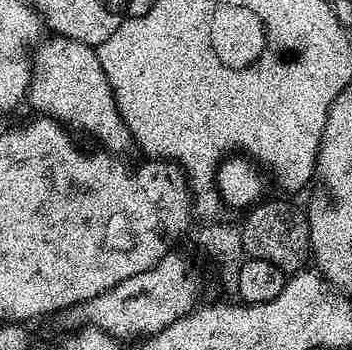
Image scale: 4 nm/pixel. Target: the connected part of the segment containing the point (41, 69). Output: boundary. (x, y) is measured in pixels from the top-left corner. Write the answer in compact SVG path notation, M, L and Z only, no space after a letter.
M47 36L32 54L28 105L35 109L35 114L51 117L53 121L65 125L75 134L91 133L107 153L126 155L126 152L132 149L132 138L114 103L114 92L100 67L97 52L89 45L76 43L74 39L67 37Z

